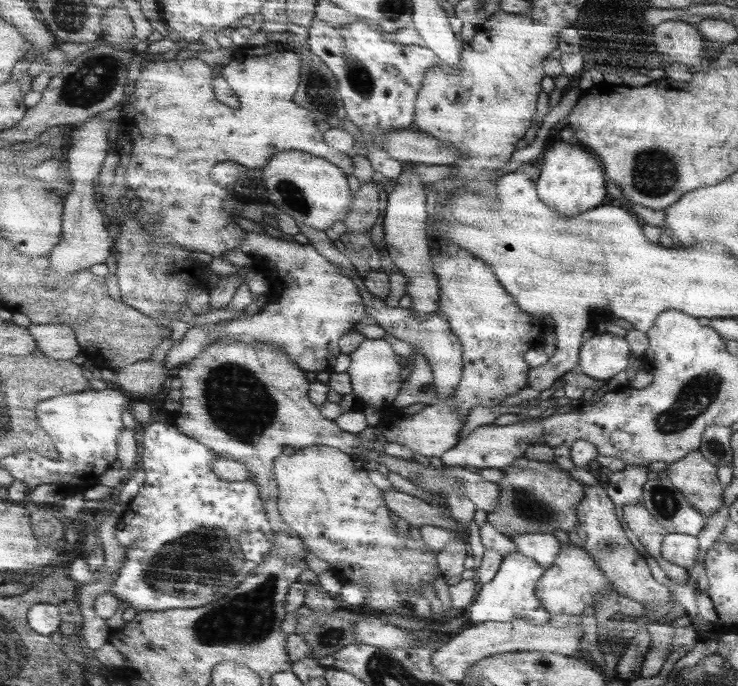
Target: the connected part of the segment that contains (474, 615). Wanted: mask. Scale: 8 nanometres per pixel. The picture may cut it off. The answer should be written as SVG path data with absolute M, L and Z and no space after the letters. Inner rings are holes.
M519 552L509 554L493 582L481 588L475 604L467 610L467 618L471 624L481 624L481 622L521 622L527 620L537 626L549 624L553 618L549 610L543 606L541 598L537 598L537 584L541 578L545 578L545 568L531 560L529 556L523 556Z

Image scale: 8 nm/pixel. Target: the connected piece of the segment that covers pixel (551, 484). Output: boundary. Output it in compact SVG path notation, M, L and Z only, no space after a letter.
M521 458L511 468L507 468L501 488L501 510L491 512L489 522L509 538L517 534L553 534L555 530L573 534L573 530L579 526L577 506L585 498L585 486L575 482L565 472L553 470L549 464Z

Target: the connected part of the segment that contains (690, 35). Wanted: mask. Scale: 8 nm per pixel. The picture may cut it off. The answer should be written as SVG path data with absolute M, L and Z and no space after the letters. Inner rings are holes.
M671 20L663 22L655 28L655 46L657 52L667 58L667 64L683 64L689 66L689 70L705 66L703 58L703 40L693 26L689 26L683 20Z

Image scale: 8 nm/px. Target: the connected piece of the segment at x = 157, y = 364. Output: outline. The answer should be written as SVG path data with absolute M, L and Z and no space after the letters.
M167 338L161 344L161 348L157 350L157 354L153 356L153 360L139 362L139 364L125 366L125 368L115 368L113 386L121 388L123 392L129 392L135 398L159 394L171 380L171 374L165 368L165 358L173 346L175 346L175 342L171 338Z

